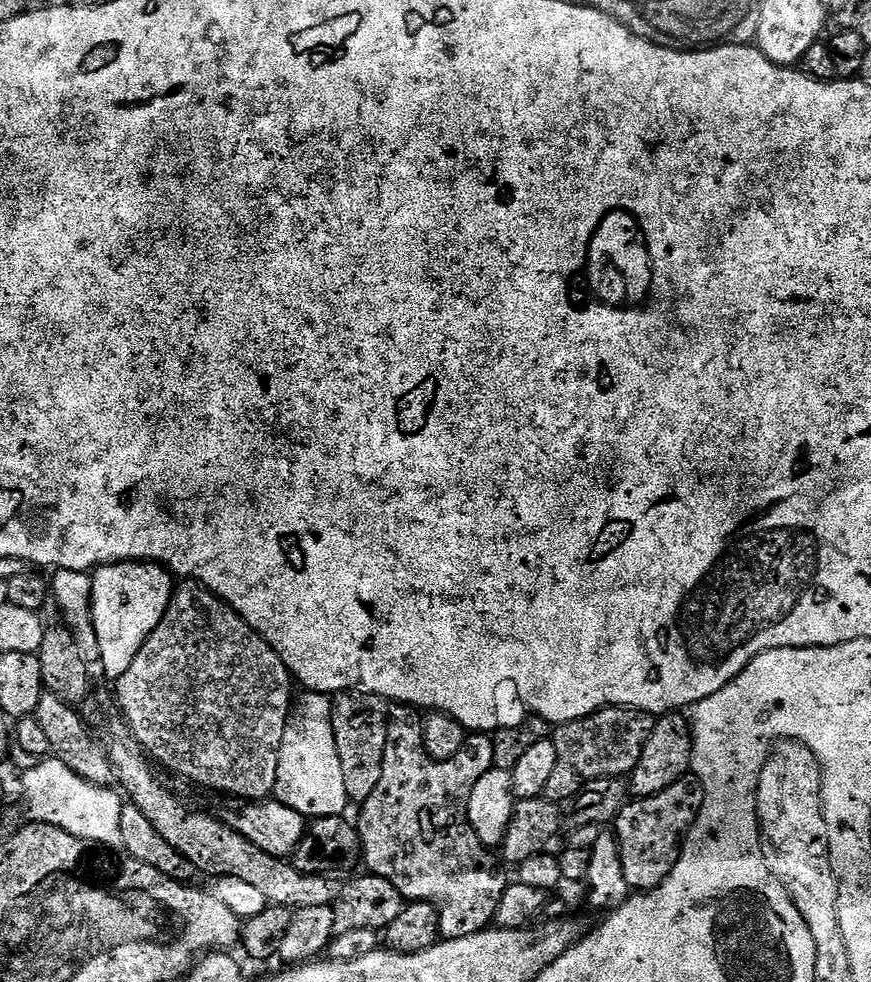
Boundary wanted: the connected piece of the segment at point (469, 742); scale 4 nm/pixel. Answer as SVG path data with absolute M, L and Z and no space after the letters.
M396 706L389 711L382 782L378 782L374 794L370 794L359 809L362 860L365 865L368 863L367 871L371 875L394 882L405 901L424 900L432 904L434 910L438 910L441 937L453 940L485 931L495 921L498 902L502 902L502 894L510 883L501 861L492 857L493 853L485 848L478 834L474 834L468 821L470 794L478 778L492 769L494 746L491 735L472 734L465 739L464 751L454 754L452 760L435 760L424 749L423 729L424 721L417 709Z

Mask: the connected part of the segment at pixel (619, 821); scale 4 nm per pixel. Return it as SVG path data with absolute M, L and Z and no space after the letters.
M689 774L683 776L674 786L662 790L653 796L629 799L624 809L616 815L614 831L616 833L616 845L620 848L622 858L622 874L626 874L626 882L629 889L637 893L649 892L652 888L664 881L674 870L684 846L684 840L688 837L689 830L694 826L700 811L704 809L704 788L695 776Z

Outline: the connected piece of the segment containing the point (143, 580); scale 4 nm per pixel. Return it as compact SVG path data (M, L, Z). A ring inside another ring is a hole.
M123 560L117 564L102 564L91 573L92 622L101 650L99 667L112 682L120 680L130 662L138 656L138 650L154 634L158 622L170 606L174 591L174 577L163 564L143 560ZM173 583L173 584L172 584Z

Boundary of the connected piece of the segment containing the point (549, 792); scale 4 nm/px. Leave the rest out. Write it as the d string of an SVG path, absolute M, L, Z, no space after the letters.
M615 706L599 708L580 720L559 725L550 736L554 750L558 750L558 762L554 762L544 796L553 802L563 802L578 794L586 782L607 776L627 777L638 766L638 758L642 758L642 750L655 725L651 712Z

